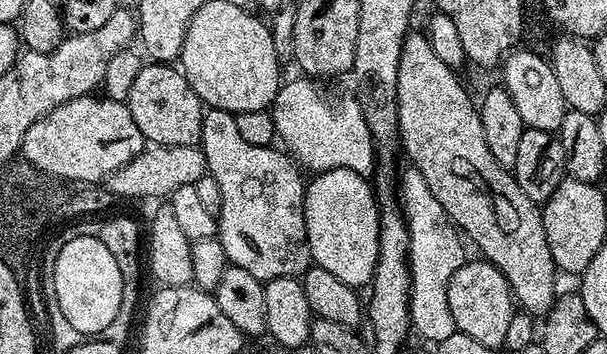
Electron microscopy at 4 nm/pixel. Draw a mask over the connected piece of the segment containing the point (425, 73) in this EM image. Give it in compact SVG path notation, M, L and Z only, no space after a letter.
M413 31L408 34L403 43L403 51L401 52L401 62L397 68L397 132L399 134L399 145L409 156L408 164L419 171L419 175L423 175L423 179L427 179L427 187L431 187L431 195L435 195L435 199L439 199L439 207L443 207L443 211L449 217L450 222L470 242L471 240L477 244L477 249L484 260L489 261L498 271L507 279L509 290L513 292L513 300L526 313L534 315L544 315L548 313L549 308L553 306L553 298L558 292L557 277L559 278L559 270L555 259L551 259L551 247L547 247L547 231L543 231L543 219L541 218L541 209L538 202L527 199L527 195L523 195L523 191L519 187L519 183L513 178L512 172L505 169L499 163L495 163L495 155L491 155L491 150L487 147L487 138L483 135L483 123L481 122L481 114L475 101L469 98L467 90L461 86L461 81L457 78L458 74L447 67L447 63L443 63L443 59L439 59L435 55L435 51L431 48L431 43L424 35L424 32Z

